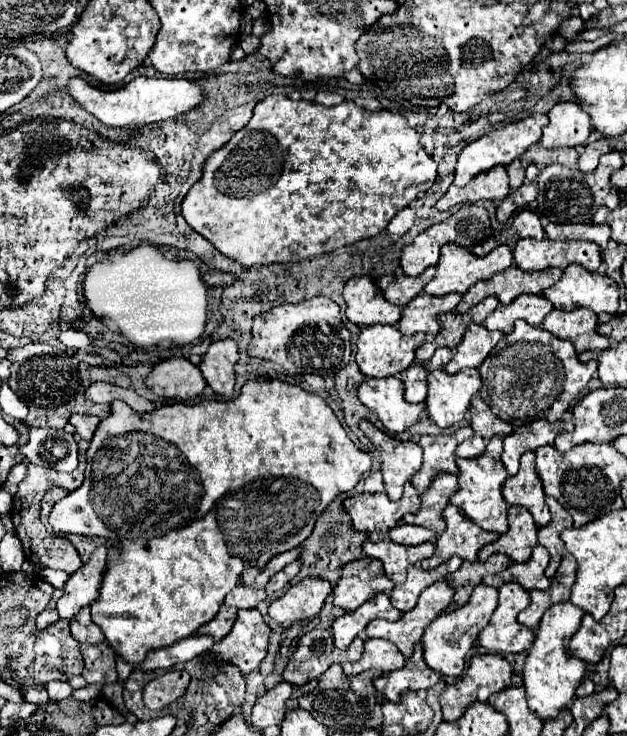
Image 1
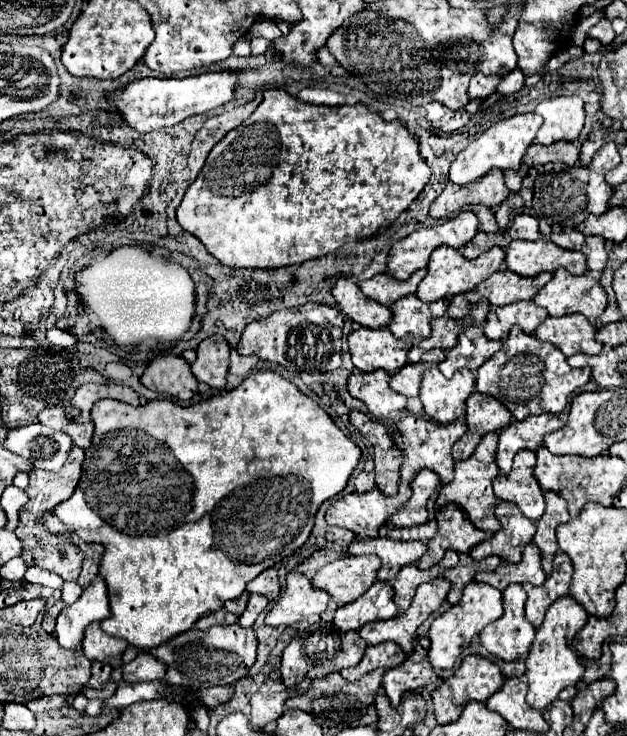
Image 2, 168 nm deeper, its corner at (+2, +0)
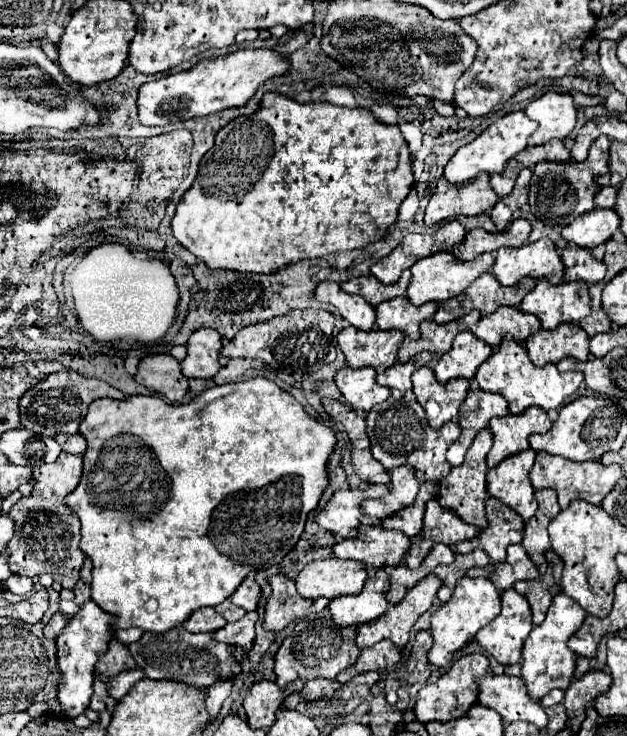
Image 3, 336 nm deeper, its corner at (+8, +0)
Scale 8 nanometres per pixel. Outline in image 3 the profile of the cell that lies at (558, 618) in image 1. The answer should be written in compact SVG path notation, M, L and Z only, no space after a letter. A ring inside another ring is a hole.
M560 592L558 596L554 596L544 622L534 626L530 636L526 638L522 650L522 680L528 688L528 696L534 702L540 702L554 688L566 690L570 686L576 668L576 654L568 648L566 642L582 626L584 618L586 612L572 598Z

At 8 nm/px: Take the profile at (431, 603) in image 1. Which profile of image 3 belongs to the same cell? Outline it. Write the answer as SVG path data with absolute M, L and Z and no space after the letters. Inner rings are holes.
M434 574L426 576L406 594L406 598L400 604L390 606L390 610L380 618L358 626L356 644L360 648L368 648L388 638L398 648L404 648L410 636L410 628L426 610L430 610L432 600L436 598L436 592L440 586L442 586L440 578L436 578Z

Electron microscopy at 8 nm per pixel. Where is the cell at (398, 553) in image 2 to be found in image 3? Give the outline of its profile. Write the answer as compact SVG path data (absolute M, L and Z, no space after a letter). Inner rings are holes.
M362 526L358 538L340 540L334 546L334 556L344 560L358 560L366 566L368 576L374 576L378 568L398 566L412 542L398 530L384 530L380 526Z

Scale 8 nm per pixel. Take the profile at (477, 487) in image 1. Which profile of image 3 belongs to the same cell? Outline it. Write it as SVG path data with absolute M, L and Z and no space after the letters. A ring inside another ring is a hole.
M488 428L480 430L472 442L472 446L468 448L466 452L466 458L460 466L452 468L448 478L444 480L442 488L440 488L440 494L438 494L438 502L442 508L448 508L452 512L458 512L458 516L466 522L466 524L472 524L472 526L478 526L478 528L486 528L488 526L488 520L486 520L486 514L484 514L484 502L486 502L486 454L492 446L492 434Z

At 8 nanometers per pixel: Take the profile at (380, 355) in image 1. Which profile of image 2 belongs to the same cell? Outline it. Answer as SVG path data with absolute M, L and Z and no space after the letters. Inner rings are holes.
M356 328L348 336L352 362L362 372L374 372L378 368L386 372L398 372L406 366L406 354L412 348L412 336L394 338L388 328Z

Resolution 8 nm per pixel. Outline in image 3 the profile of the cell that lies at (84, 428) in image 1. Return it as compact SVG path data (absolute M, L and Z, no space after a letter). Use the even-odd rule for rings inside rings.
M76 432L76 434L56 434L54 438L58 440L58 444L62 446L64 452L84 454L84 450L86 450L86 440L80 432Z

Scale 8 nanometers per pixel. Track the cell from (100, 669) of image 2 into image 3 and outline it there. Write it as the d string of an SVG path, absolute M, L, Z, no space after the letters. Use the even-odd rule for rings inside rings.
M94 674L94 694L90 700L90 708L98 712L98 710L112 710L114 706L116 706L116 700L108 694L106 684L98 678L98 674Z

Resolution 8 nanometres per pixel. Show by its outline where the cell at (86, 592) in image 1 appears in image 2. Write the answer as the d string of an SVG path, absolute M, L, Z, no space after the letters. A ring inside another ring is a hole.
M100 576L82 592L80 600L62 608L56 622L56 638L62 648L82 650L82 638L88 624L110 616L106 584Z

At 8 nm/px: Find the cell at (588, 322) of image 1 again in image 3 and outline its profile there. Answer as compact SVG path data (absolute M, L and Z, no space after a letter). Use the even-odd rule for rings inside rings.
M560 324L554 330L538 330L526 340L526 350L536 366L556 364L560 358L572 356L576 360L588 360L588 334L578 324Z

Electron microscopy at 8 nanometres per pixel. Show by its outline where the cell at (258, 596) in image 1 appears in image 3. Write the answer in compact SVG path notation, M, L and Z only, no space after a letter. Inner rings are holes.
M226 600L226 602L218 604L218 606L216 606L216 612L218 612L218 614L222 614L228 622L234 622L234 620L238 620L238 618L242 618L242 616L246 614L246 610L242 610L240 606L232 604L230 600Z

